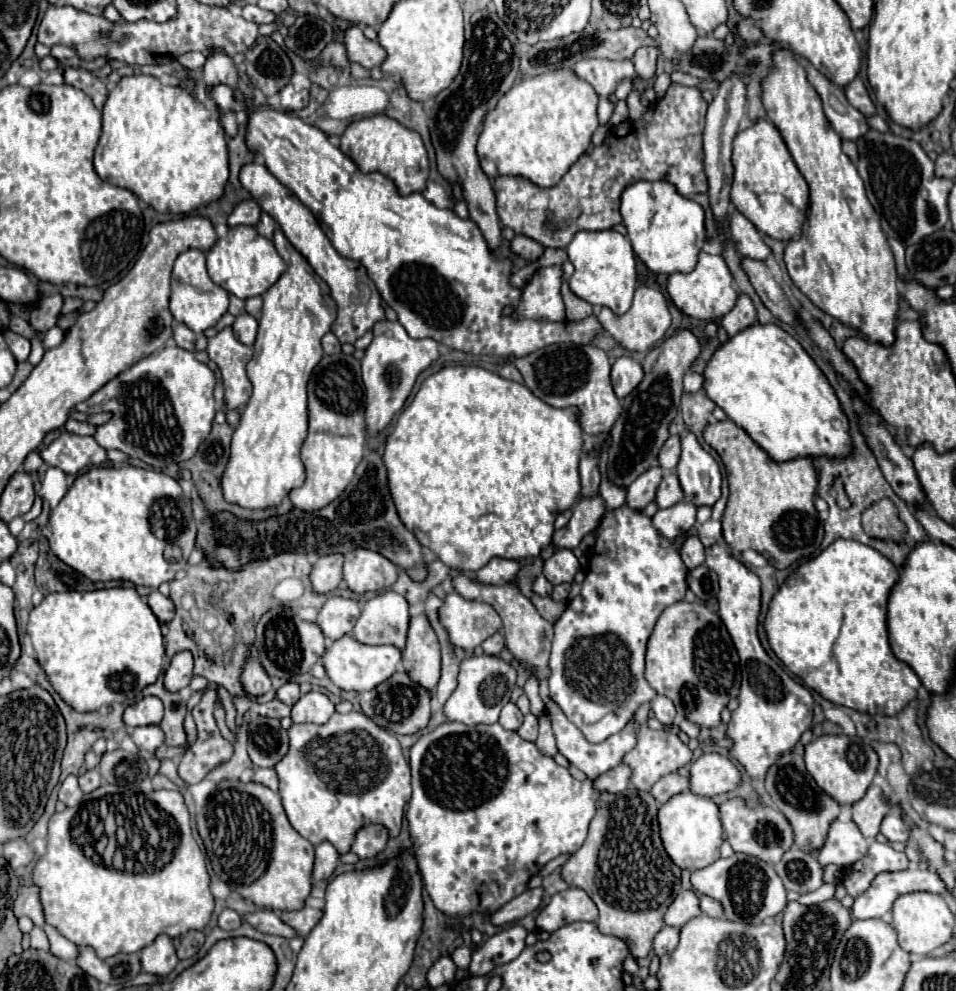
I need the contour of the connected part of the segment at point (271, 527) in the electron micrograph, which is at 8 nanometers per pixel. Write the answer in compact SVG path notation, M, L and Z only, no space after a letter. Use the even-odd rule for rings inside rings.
M368 451L362 457L360 465L356 467L356 475L346 491L324 509L316 513L292 509L288 515L272 517L262 523L238 521L230 513L208 513L208 519L198 527L196 545L200 549L206 549L208 557L216 559L228 569L236 569L252 559L270 557L282 551L330 555L348 553L350 549L362 547L380 553L382 557L404 569L414 581L424 581L428 575L428 565L422 557L420 543L416 541L414 533L410 533L398 519L386 485L386 469L382 465L382 457L376 451Z

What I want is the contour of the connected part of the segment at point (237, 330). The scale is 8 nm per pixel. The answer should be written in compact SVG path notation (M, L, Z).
M242 313L242 315L236 317L232 329L234 329L234 335L236 335L244 345L252 345L254 339L256 339L256 333L258 333L258 321L256 321L252 315Z

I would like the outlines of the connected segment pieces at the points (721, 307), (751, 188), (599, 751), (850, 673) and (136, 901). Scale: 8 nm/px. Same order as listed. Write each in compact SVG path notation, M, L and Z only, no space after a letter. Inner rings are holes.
M700 253L698 263L694 271L690 273L674 273L666 281L666 291L672 299L672 303L686 315L694 319L704 319L704 321L718 321L722 319L736 303L738 291L732 285L732 275L728 271L728 265L722 255L708 255Z
M766 119L740 131L734 139L734 181L732 181L732 205L754 223L754 227L778 241L794 241L802 235L808 209L808 183L800 175L790 151L786 149L780 131Z
M554 701L548 705L548 713L550 713L550 719L552 719L552 729L554 729L554 735L556 735L558 751L570 761L570 765L574 765L580 771L584 771L588 775L588 779L596 779L598 775L602 775L608 769L612 769L614 765L618 765L622 761L624 753L628 753L636 745L636 733L634 733L634 725L632 723L628 723L626 729L622 729L622 733L616 733L616 735L608 737L604 743L596 743L594 745L594 743L588 743L584 739L580 729L566 719L566 715L558 709L558 705Z
M838 539L818 557L800 565L772 597L764 631L776 657L810 689L824 699L868 715L894 715L916 697L918 675L894 657L886 631L888 593L898 579L898 569L876 549L850 539Z
M148 799L148 813L154 825L160 829L160 833L164 833L166 841L174 839L176 833L178 845L172 845L174 861L170 861L170 865L166 865L162 873L138 875L138 873L112 869L103 864L94 864L90 857L86 857L86 853L78 849L74 841L70 841L70 821L74 819L74 813L78 813L76 807L52 815L48 823L46 855L36 863L32 873L34 883L42 889L42 907L48 925L54 925L66 939L70 939L76 945L94 947L98 957L102 959L114 957L118 953L138 953L140 949L150 945L158 935L168 935L172 939L178 939L188 931L202 931L208 925L214 911L214 897L210 893L210 875L206 871L206 861L192 837L190 825L188 831L178 829L178 821L174 821L170 813L162 813L162 809L158 809L158 805L154 805L154 801ZM164 821L168 821L172 829L166 829Z

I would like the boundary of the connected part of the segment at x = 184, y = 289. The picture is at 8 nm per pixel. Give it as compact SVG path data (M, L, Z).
M188 249L178 255L172 271L172 297L170 311L178 323L190 327L196 335L202 335L208 327L216 327L222 315L228 311L228 293L214 285L206 273L206 255L198 249Z

